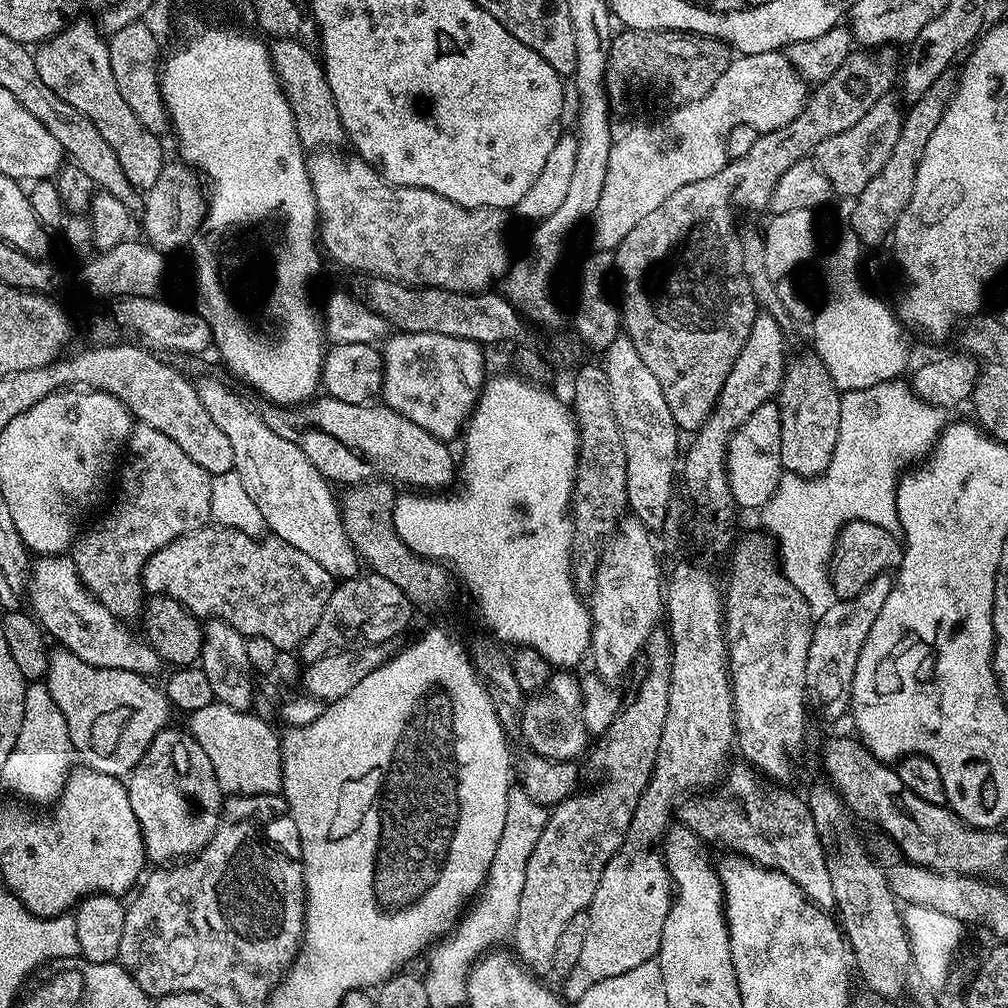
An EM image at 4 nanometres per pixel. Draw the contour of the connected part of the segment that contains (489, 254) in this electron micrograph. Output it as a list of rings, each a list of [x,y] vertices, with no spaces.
[[[325,146],[313,151],[307,157],[308,177],[312,180],[312,189],[316,199],[316,209],[320,212],[318,221],[318,238],[322,243],[325,253],[328,252],[340,264],[345,264],[348,268],[357,268],[360,272],[370,272],[373,277],[388,277],[390,280],[397,280],[401,284],[411,286],[423,286],[425,288],[444,288],[446,291],[459,292],[465,294],[487,293],[492,283],[503,281],[509,272],[510,259],[508,260],[508,248],[500,244],[500,239],[504,236],[504,216],[505,213],[498,208],[474,208],[466,209],[460,204],[450,202],[438,194],[434,194],[425,188],[406,188],[403,186],[393,186],[384,179],[383,175],[369,161],[361,160],[359,155],[343,156],[340,152],[334,152],[331,147]]]

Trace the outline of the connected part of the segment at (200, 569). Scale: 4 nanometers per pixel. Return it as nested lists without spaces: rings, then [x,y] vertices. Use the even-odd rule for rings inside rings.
[[[205,526],[190,536],[175,540],[162,550],[155,552],[148,560],[142,580],[145,587],[153,588],[153,593],[163,594],[172,600],[196,604],[201,600],[213,608],[215,615],[224,620],[245,638],[266,638],[277,650],[283,648],[299,649],[326,610],[334,587],[331,572],[320,566],[310,554],[306,554],[285,540],[255,540],[255,535],[247,531],[239,532],[233,528]]]

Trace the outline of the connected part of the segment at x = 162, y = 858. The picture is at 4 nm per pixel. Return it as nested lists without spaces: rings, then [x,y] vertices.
[[[166,726],[152,739],[150,746],[144,752],[144,757],[136,763],[126,782],[128,785],[128,795],[132,797],[133,805],[142,821],[143,827],[146,829],[146,856],[149,861],[156,860],[152,862],[172,862],[177,858],[188,858],[199,852],[201,848],[206,847],[208,840],[214,835],[216,828],[220,824],[220,809],[224,807],[226,799],[225,793],[220,789],[219,780],[215,776],[214,766],[211,765],[206,751],[203,750],[202,746],[188,730],[185,730],[183,727],[182,729],[172,727]]]

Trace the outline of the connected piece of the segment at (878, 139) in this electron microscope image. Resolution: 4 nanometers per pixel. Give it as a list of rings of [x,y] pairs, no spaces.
[[[889,94],[878,98],[878,102],[874,102],[870,110],[866,110],[866,118],[854,122],[850,130],[842,130],[842,134],[834,134],[816,145],[814,163],[820,167],[822,174],[826,174],[832,191],[837,197],[860,196],[862,190],[870,186],[870,178],[874,178],[878,170],[886,166],[886,158],[890,158],[890,153],[894,151],[904,121],[901,105],[898,100],[896,105],[894,97],[895,95]]]

